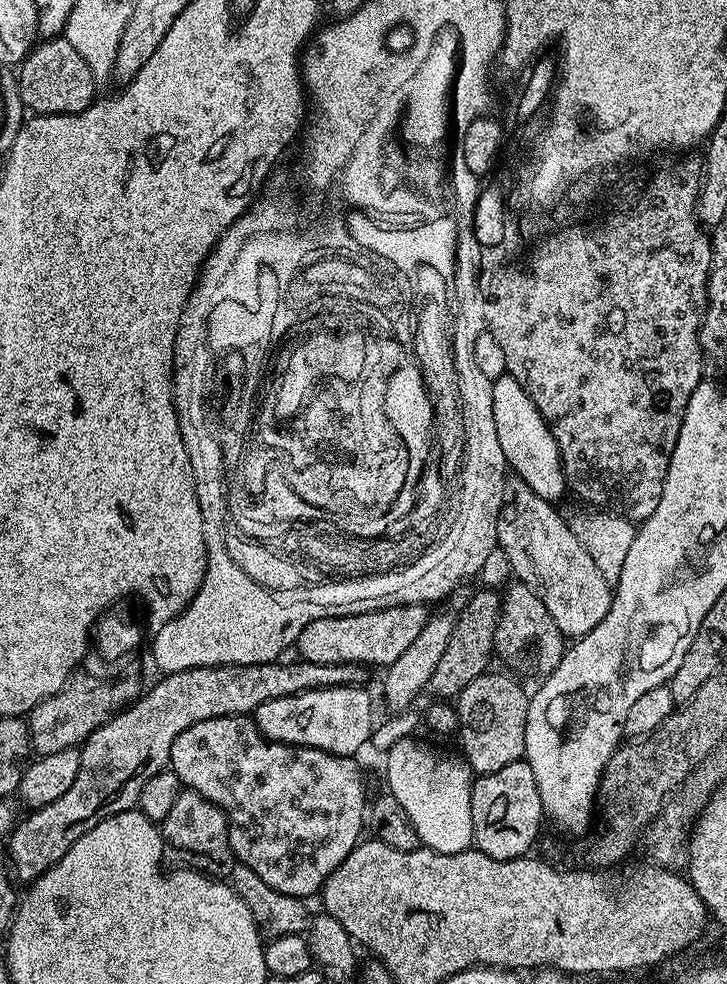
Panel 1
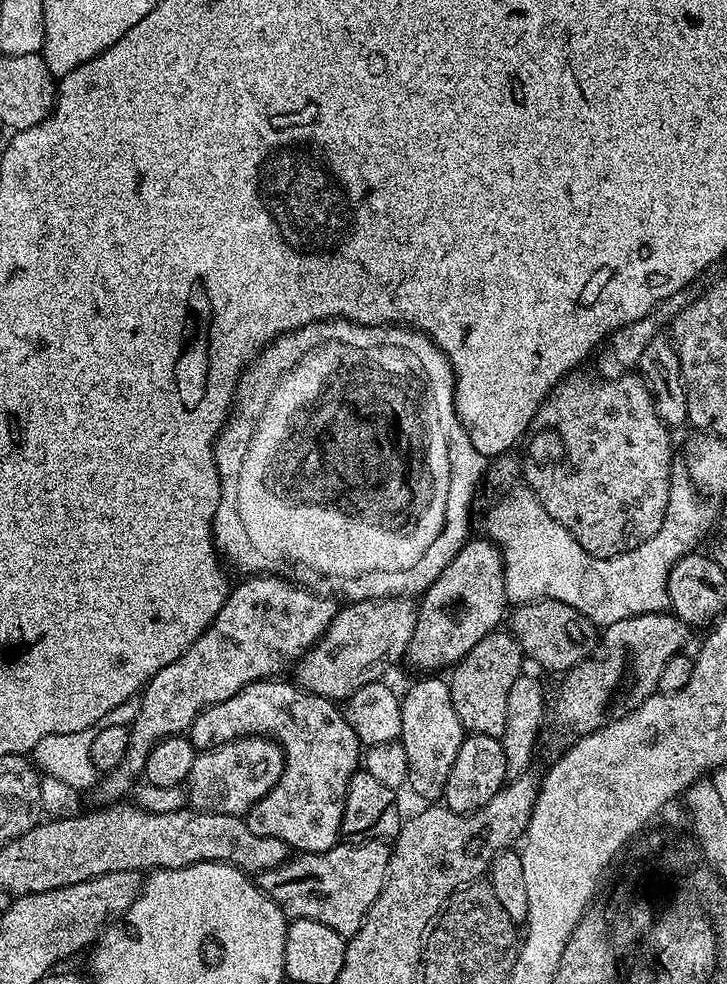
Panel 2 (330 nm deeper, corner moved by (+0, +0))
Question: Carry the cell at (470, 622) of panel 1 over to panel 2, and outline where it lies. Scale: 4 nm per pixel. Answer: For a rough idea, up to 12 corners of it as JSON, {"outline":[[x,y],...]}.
{"outline":[[557,600],[519,605],[525,657],[563,674],[598,648],[598,628]]}

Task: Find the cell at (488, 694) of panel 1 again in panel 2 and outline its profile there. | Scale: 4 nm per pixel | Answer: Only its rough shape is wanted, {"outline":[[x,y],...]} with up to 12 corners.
{"outline":[[511,631],[486,634],[446,690],[465,733],[504,733],[526,657]]}

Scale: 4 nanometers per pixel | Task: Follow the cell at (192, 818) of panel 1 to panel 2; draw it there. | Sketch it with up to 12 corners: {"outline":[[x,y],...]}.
{"outline":[[242,736],[197,755],[186,800],[244,816],[282,778],[284,750]]}

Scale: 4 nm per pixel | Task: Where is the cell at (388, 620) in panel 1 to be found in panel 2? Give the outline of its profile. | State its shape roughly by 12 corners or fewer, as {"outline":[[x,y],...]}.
{"outline":[[469,539],[419,597],[406,660],[451,669],[501,627],[504,558]]}

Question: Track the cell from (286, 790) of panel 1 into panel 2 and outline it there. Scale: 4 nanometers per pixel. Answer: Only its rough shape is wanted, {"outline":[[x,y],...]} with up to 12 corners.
{"outline":[[265,678],[203,708],[197,750],[266,736],[282,778],[250,830],[341,839],[362,745],[333,701]]}

